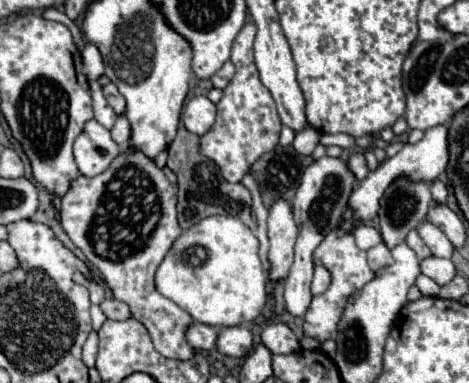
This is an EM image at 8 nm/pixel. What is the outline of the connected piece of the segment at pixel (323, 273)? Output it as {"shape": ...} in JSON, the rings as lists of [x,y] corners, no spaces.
{"shape":[[[316,267],[314,271],[314,281],[312,281],[312,295],[320,295],[328,289],[330,285],[330,273],[324,267]]]}

